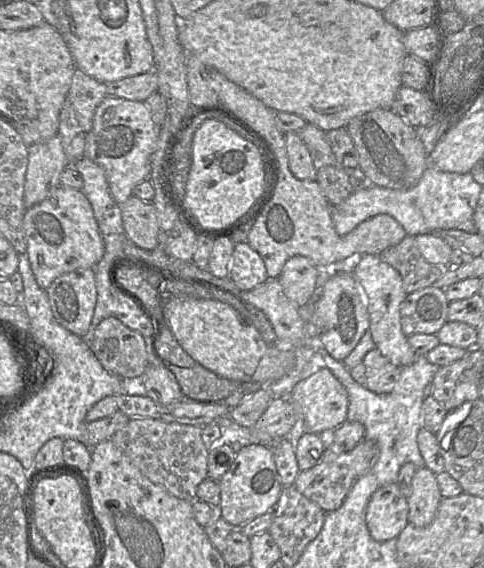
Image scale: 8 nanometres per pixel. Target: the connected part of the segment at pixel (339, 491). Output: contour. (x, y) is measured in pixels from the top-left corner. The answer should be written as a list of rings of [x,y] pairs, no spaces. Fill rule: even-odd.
[[[367,439],[360,441],[349,452],[335,453],[327,447],[321,460],[312,468],[300,471],[293,485],[324,512],[332,512],[342,505],[354,483],[371,471],[378,458],[378,446],[375,442]]]

